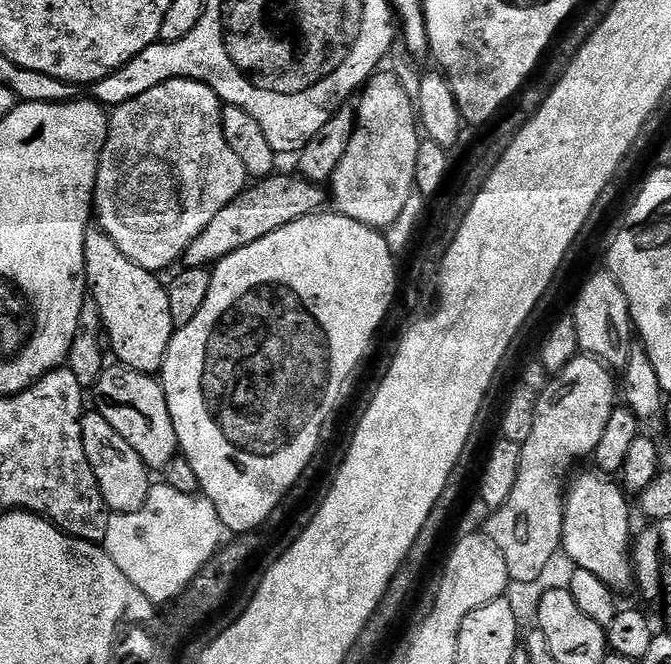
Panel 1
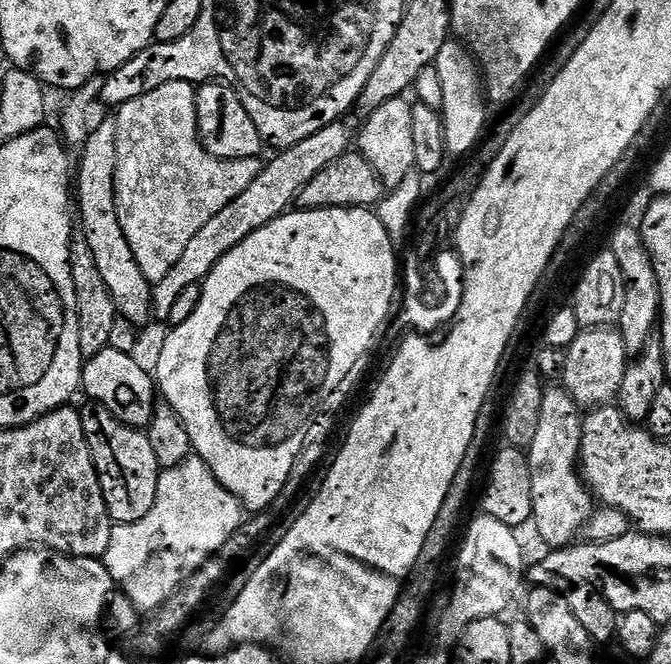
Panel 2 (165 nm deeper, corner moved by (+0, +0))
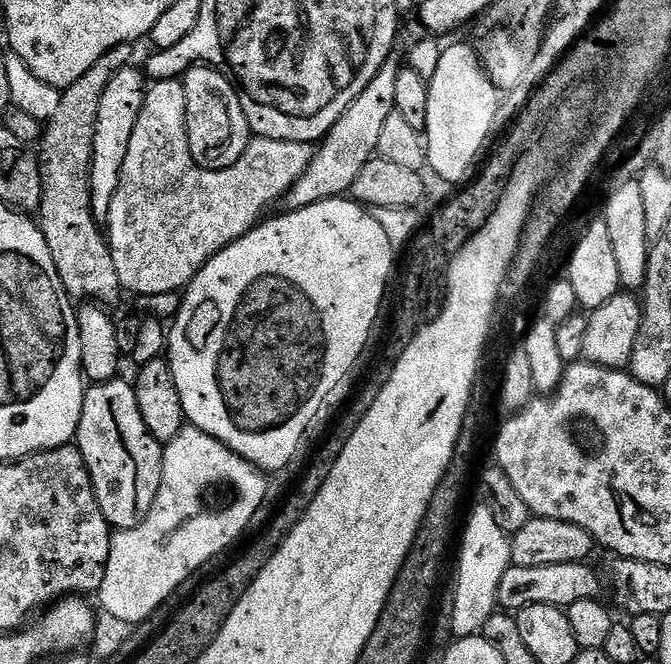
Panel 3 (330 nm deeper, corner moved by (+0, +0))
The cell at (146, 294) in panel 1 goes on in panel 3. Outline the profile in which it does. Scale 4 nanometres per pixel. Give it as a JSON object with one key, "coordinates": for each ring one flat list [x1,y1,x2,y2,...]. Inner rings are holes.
{"coordinates":[[136,66,118,70,102,93,102,103,98,106,98,126,94,126,94,154,90,166,90,198,92,213,101,222,107,221,110,214,110,202,118,190,122,162,126,162,126,150,130,150,130,138,134,135,134,126,138,126,138,114,142,114,146,76]]}

